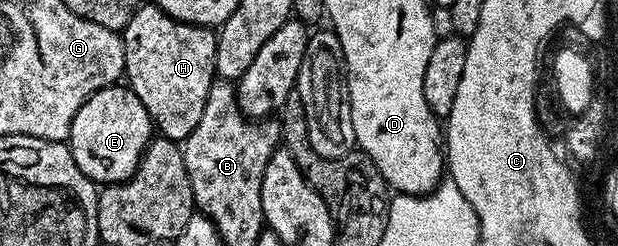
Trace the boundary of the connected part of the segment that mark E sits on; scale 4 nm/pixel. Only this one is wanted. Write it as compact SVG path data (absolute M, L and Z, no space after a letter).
M115 84L105 86L82 105L74 117L68 145L80 172L84 172L91 182L127 182L138 171L142 155L146 153L155 130L148 116L148 108L140 104L140 96L133 94L129 85Z

